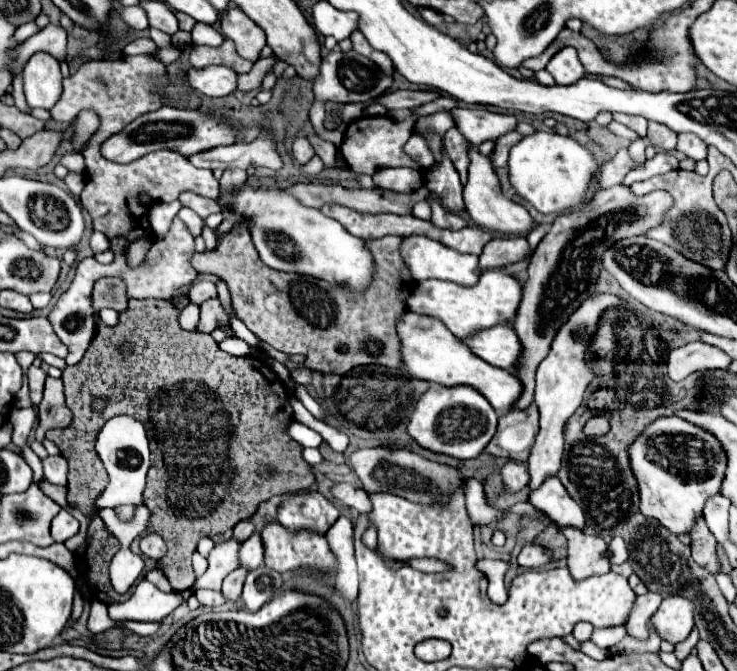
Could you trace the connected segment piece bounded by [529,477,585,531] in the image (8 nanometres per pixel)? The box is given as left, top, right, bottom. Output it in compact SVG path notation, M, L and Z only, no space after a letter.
M557 477L547 479L537 491L529 495L533 507L543 511L557 527L573 527L583 531L585 529L585 515L581 507L569 497L565 487Z

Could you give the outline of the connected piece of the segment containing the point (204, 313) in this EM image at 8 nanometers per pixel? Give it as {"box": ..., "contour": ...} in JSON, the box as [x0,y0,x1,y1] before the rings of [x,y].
{"box":[199,301,231,333],"contour":[[[213,301],[207,303],[205,309],[201,309],[201,321],[199,321],[199,331],[201,333],[211,333],[217,327],[225,327],[231,325],[231,317],[227,313],[227,309],[221,305],[221,301]]]}

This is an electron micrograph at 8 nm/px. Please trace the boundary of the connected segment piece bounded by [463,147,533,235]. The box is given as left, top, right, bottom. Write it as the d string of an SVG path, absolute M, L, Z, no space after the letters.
M469 147L469 159L471 159L471 163L469 163L469 181L463 187L463 199L465 199L465 209L471 217L471 221L479 227L487 227L487 229L497 231L497 233L521 235L521 233L529 231L531 225L533 225L533 219L531 219L529 211L523 205L503 197L497 173L495 173L489 157L481 155L475 147Z

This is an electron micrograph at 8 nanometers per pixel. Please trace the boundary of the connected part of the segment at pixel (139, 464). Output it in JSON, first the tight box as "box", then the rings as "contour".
{"box":[95,415,149,509],"contour":[[[115,415],[111,417],[99,431],[95,443],[95,450],[99,453],[107,473],[109,473],[109,483],[103,489],[103,493],[95,501],[95,509],[105,509],[105,507],[117,507],[117,505],[127,505],[143,503],[143,489],[145,489],[145,477],[149,469],[149,441],[147,433],[141,421],[133,419],[131,415]]]}

